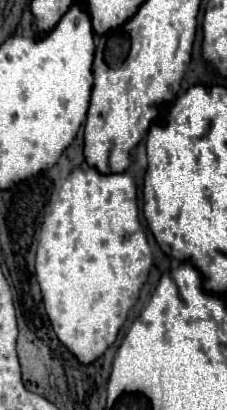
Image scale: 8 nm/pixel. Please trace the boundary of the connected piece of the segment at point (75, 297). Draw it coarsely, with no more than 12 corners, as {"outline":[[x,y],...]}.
{"outline":[[71,170],[41,228],[57,338],[115,342],[151,248],[129,172]]}

